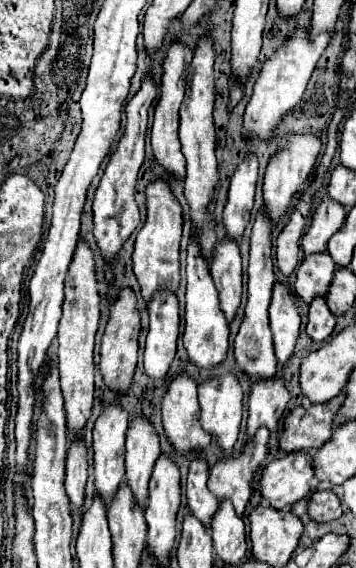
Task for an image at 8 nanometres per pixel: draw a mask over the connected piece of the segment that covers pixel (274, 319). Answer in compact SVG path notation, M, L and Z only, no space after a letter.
M275 283L273 287L273 297L269 305L269 325L273 331L275 357L283 365L293 355L301 327L299 311L293 303L293 297L289 295L289 289L283 283Z

